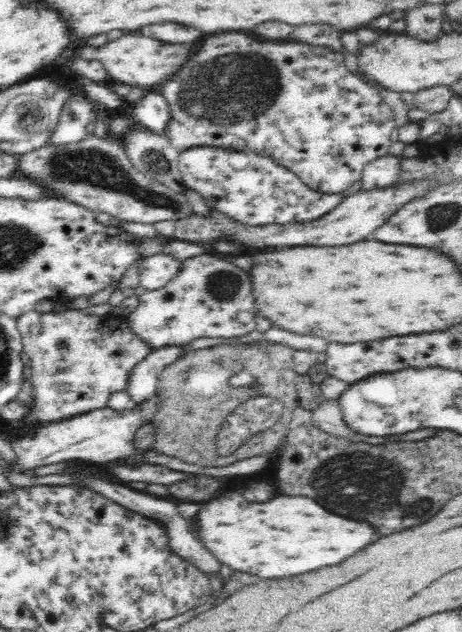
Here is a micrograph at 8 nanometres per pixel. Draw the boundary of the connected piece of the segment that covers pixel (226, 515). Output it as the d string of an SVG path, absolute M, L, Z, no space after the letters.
M237 489L220 495L218 499L212 499L210 503L204 503L198 511L198 519L192 525L192 533L198 541L204 543L204 547L224 565L228 565L234 571L260 575L264 579L274 577L286 577L286 575L300 575L314 569L320 569L324 565L336 565L342 559L352 557L356 551L366 547L372 537L374 529L368 523L358 523L346 517L338 517L328 513L324 507L320 507L310 497L274 497L266 503L248 503Z

